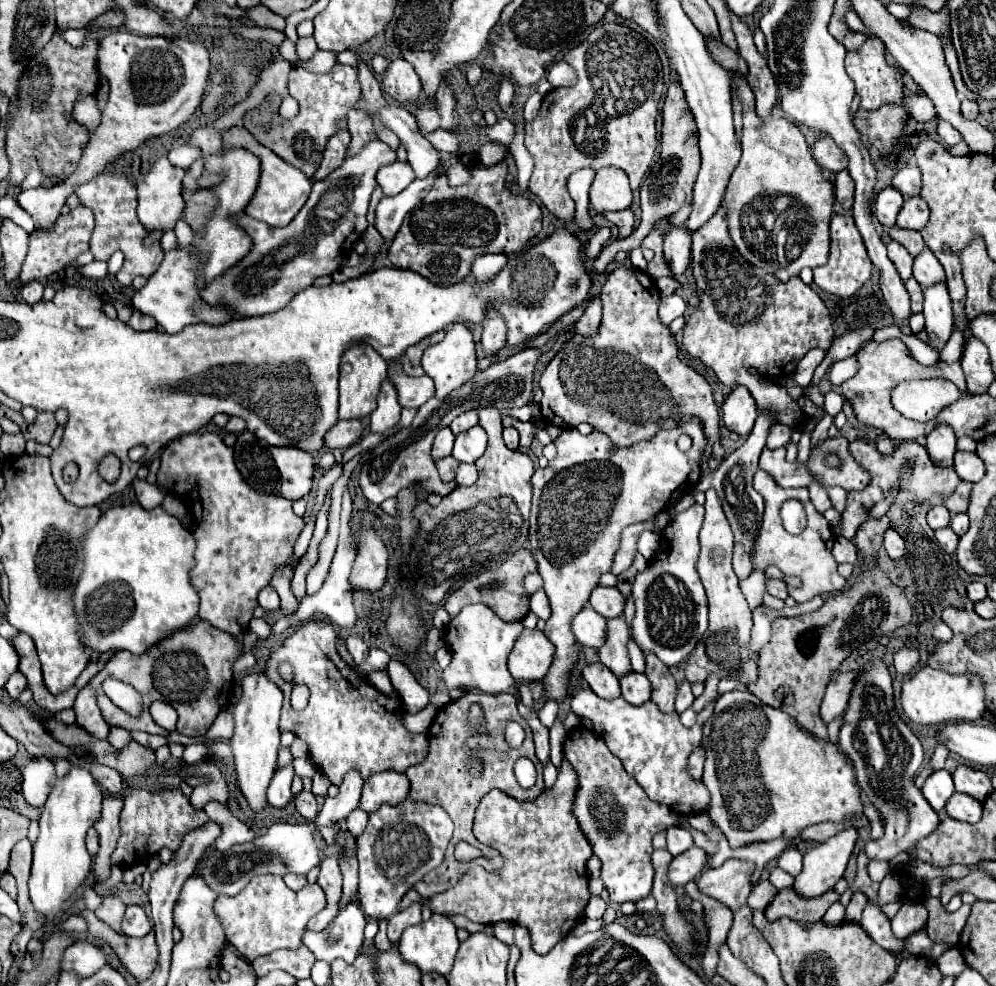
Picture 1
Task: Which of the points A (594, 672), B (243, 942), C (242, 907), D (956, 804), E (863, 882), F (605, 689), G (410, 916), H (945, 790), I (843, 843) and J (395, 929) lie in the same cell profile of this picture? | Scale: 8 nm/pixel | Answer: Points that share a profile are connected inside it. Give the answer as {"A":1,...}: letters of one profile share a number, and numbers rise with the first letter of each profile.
{"A":1,"B":2,"C":2,"D":3,"E":4,"F":1,"G":5,"H":6,"I":7,"J":5}

